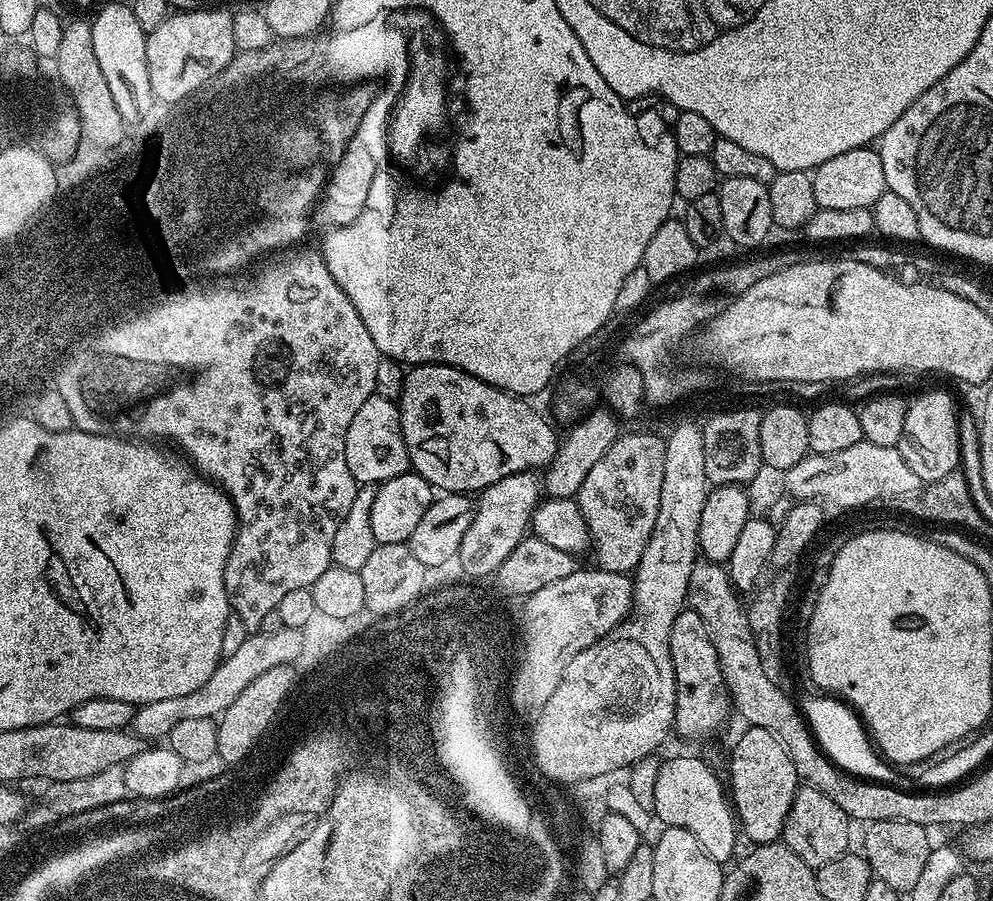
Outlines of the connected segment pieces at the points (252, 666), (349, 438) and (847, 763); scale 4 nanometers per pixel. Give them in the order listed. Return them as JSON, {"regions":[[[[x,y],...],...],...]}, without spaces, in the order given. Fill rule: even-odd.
{"regions":[[[[277,627],[277,632],[265,631],[263,634],[251,633],[233,656],[225,657],[207,680],[194,694],[179,695],[178,698],[160,699],[141,705],[132,719],[131,731],[142,740],[165,737],[176,724],[195,718],[213,719],[222,715],[242,690],[273,665],[280,664],[289,657],[296,656],[300,640],[293,635],[293,628]],[[264,635],[265,636],[260,636]]],[[[373,394],[362,402],[358,414],[354,414],[354,419],[350,421],[350,430],[346,430],[346,466],[350,466],[350,474],[354,474],[360,486],[378,486],[409,471],[408,451],[397,401]]],[[[816,694],[802,700],[802,715],[816,737],[816,743],[830,760],[835,762],[843,772],[862,780],[888,782],[893,778],[893,765],[885,760],[883,755],[874,747],[865,725],[851,704],[831,695]]]]}

